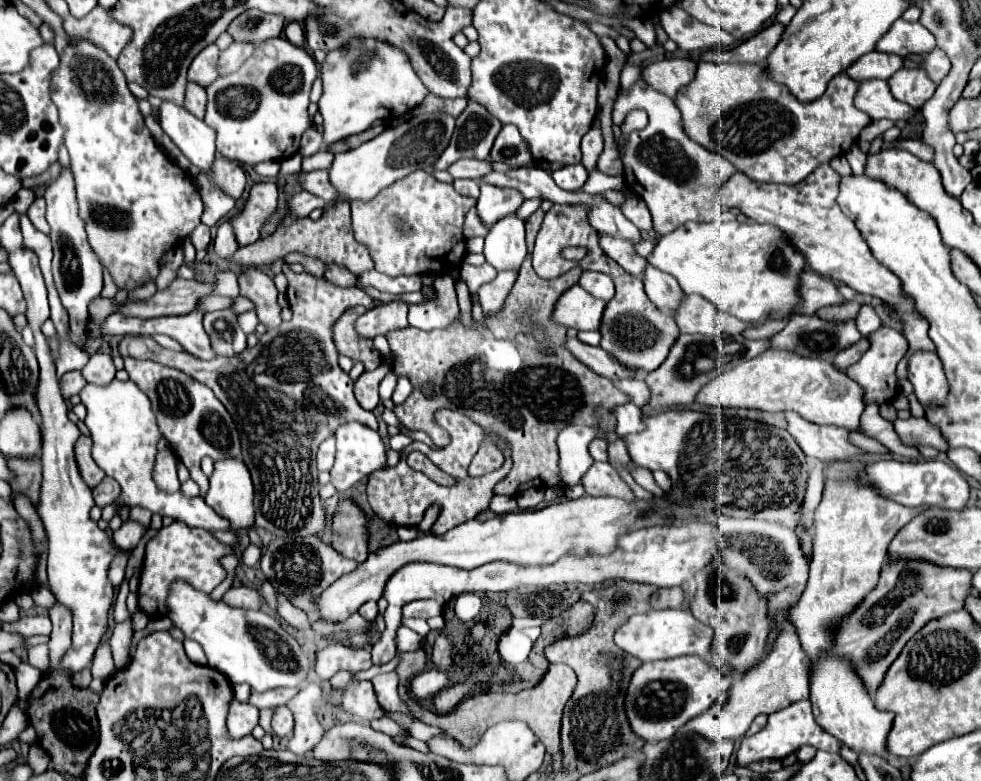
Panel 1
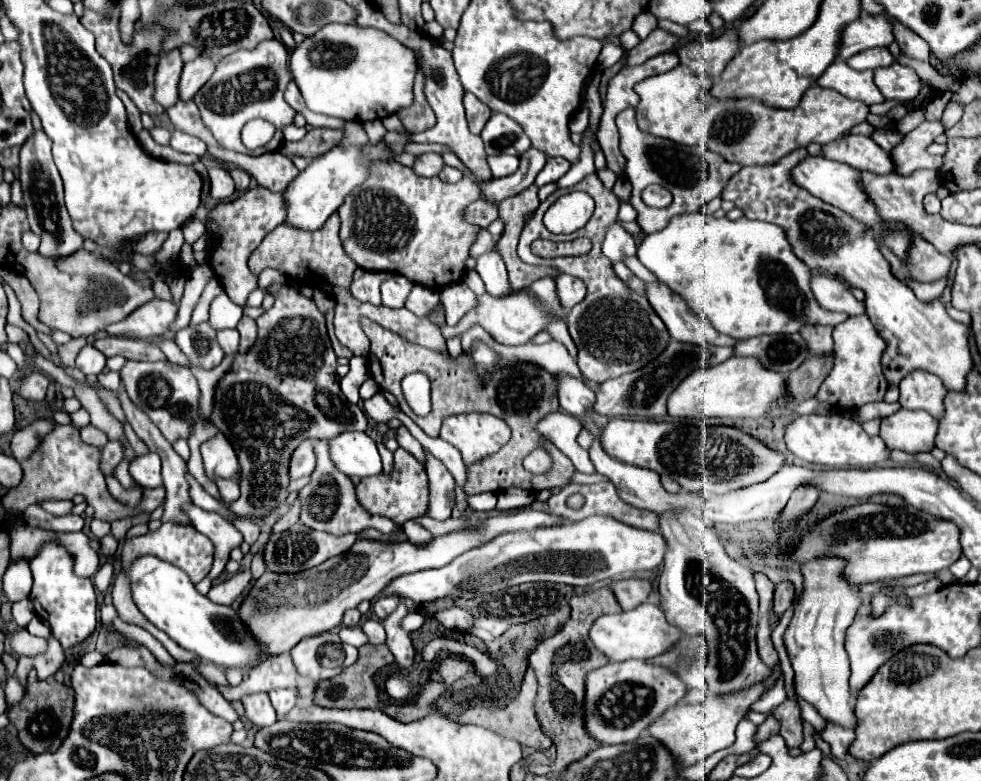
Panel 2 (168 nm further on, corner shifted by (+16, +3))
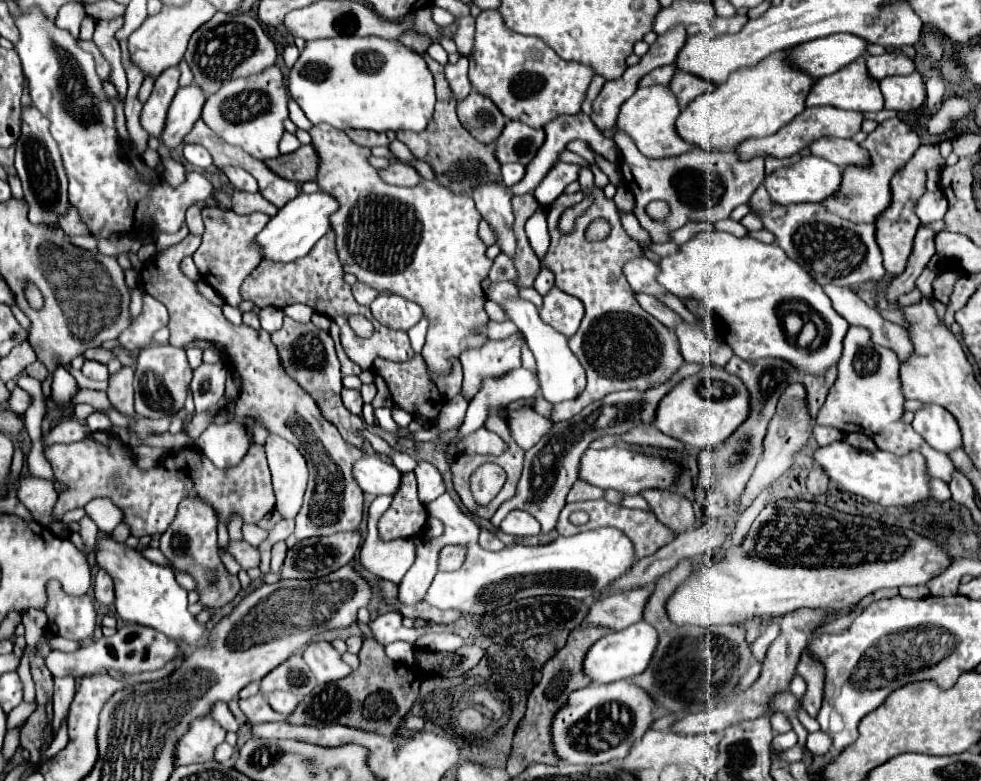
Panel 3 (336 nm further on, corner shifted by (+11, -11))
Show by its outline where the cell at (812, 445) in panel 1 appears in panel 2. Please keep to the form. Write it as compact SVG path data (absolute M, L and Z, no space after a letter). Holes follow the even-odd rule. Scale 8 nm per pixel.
M838 413L832 415L802 415L786 425L784 433L786 447L794 453L794 457L816 463L830 469L850 469L850 467L876 467L888 459L888 449L880 437L868 437L862 431L862 425L846 419Z

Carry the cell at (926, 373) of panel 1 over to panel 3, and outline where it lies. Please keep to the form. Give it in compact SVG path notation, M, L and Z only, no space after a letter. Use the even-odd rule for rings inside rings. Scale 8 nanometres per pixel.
M925 405L915 413L913 429L937 451L951 453L961 447L961 431L953 415L939 405Z

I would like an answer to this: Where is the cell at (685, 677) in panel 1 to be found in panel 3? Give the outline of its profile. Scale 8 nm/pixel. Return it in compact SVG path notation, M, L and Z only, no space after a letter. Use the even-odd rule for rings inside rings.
M631 679L605 685L591 683L589 687L573 691L561 711L557 711L553 717L551 739L553 747L557 747L557 757L561 763L599 765L609 763L611 759L623 759L651 723L653 701Z

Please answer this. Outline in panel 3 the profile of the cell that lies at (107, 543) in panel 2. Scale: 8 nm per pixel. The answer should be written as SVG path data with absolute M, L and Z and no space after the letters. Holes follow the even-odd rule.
M99 571L97 577L95 577L95 599L103 605L103 607L111 607L113 601L115 601L115 595L113 595L113 581L111 577L105 573L105 571Z

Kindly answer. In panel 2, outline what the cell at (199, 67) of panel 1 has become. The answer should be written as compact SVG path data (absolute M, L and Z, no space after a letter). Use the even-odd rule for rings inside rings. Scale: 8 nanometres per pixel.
M180 49L168 51L168 55L162 55L156 71L156 93L154 99L168 109L178 101L178 83L180 83L180 73L182 73L184 61Z

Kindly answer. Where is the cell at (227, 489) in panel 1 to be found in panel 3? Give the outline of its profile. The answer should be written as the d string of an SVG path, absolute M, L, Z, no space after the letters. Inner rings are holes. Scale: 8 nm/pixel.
M231 419L223 425L209 425L195 441L195 447L205 453L217 467L233 467L245 457L251 439L253 435L249 435L245 423Z

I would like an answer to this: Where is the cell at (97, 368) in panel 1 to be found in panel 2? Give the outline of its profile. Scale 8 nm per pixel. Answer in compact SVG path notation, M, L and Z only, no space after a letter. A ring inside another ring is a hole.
M84 345L76 357L76 367L84 373L84 375L98 375L102 373L106 365L106 357L94 347L94 345Z

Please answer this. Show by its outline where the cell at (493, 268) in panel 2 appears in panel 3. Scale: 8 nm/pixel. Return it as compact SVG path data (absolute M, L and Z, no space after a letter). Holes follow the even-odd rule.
M521 297L517 301L503 301L503 309L507 317L517 325L517 329L523 331L527 345L537 359L537 371L539 371L539 383L541 383L543 397L549 403L559 403L559 401L579 397L581 391L585 389L585 369L581 367L577 357L567 347L567 337L557 333L553 327L545 325L537 313L537 307L529 301L523 301Z

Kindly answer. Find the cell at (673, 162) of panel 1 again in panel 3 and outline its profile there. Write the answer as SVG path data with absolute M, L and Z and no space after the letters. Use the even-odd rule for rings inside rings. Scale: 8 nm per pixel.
M615 133L615 143L621 151L621 175L627 189L635 197L635 217L641 227L649 231L653 243L667 243L671 231L683 227L689 221L707 221L717 223L729 219L731 211L749 201L753 191L763 183L765 167L763 157L753 157L741 161L737 153L717 153L705 155L703 149L693 147L683 155L669 159L647 159L627 135ZM625 157L625 161L623 161ZM651 201L665 201L669 205L669 215L663 221L651 219L647 215L647 205Z

